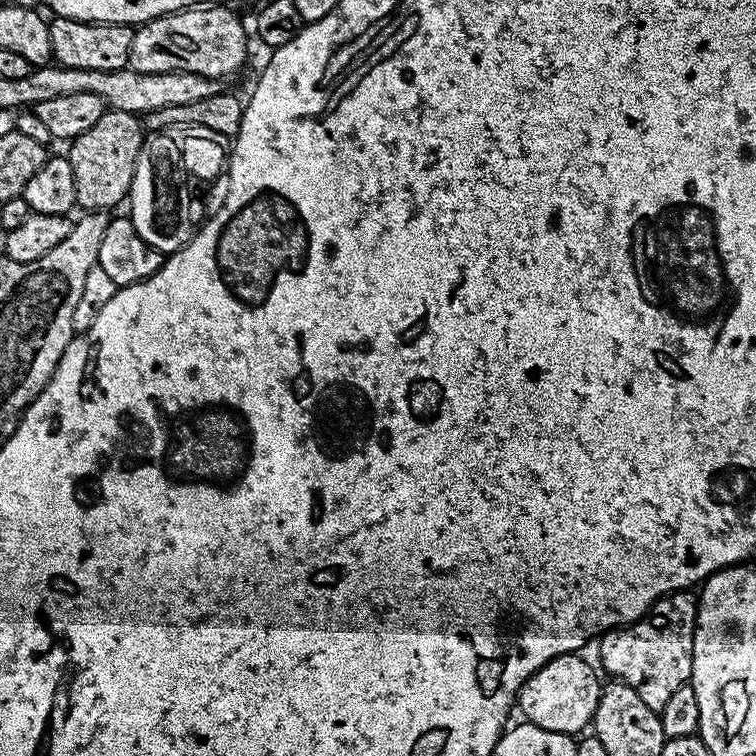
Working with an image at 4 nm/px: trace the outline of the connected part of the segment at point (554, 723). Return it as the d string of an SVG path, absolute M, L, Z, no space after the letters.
M579 653L559 655L527 679L517 696L516 703L527 723L571 736L583 733L591 725L592 718L597 712L603 685L596 674L595 665L592 666L582 657L583 655Z

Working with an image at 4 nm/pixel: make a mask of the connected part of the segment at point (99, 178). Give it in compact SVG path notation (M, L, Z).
M106 110L86 134L77 136L67 145L70 170L74 170L76 208L84 212L112 210L115 204L129 199L138 154L144 145L146 129L141 117L129 112Z

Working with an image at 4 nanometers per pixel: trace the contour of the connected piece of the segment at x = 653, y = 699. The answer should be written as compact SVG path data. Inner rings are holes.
M691 591L674 592L671 596L664 596L657 600L642 620L603 633L598 640L598 645L600 644L599 667L601 669L604 667L612 680L621 680L623 684L634 689L638 698L642 698L642 702L646 702L646 706L657 710L663 708L664 703L669 700L670 694L674 694L674 690L678 690L678 686L691 681L697 607L697 597Z

